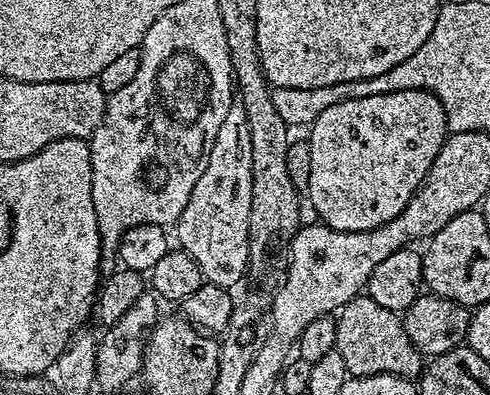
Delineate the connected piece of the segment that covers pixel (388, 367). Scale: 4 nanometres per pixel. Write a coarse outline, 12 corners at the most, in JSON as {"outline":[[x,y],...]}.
{"outline":[[354,297],[335,352],[351,377],[415,379],[424,354],[400,314]]}

